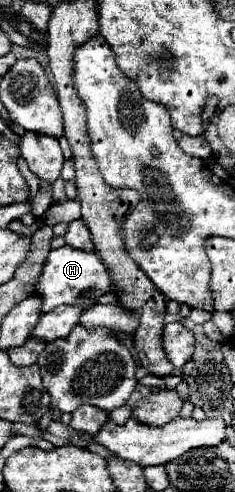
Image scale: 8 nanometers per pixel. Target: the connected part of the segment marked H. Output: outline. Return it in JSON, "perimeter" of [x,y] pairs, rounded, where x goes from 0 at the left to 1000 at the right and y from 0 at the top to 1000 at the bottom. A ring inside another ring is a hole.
{"perimeter":[[[294,498],[217,506],[183,555],[149,579],[149,591],[183,600],[183,636],[226,632],[251,620],[311,620],[336,628],[379,628],[396,624],[430,600],[481,591],[481,567],[455,547],[455,539],[430,530],[413,510],[353,510],[353,506],[311,506]]]}

